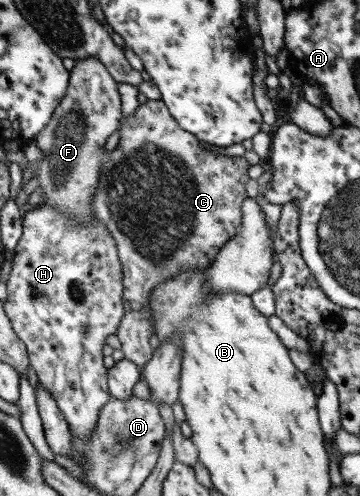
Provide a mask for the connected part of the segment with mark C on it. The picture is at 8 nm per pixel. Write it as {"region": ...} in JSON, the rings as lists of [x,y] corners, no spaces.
{"region":[[[162,98],[139,104],[133,114],[122,119],[119,132],[118,145],[110,152],[102,168],[100,183],[92,196],[92,203],[98,220],[106,224],[118,242],[123,265],[126,317],[115,335],[124,359],[140,366],[141,377],[134,386],[134,394],[139,398],[151,399],[151,389],[142,376],[142,370],[154,358],[155,353],[149,342],[155,330],[155,323],[151,319],[151,297],[158,292],[160,286],[173,282],[186,273],[186,270],[207,269],[221,249],[239,234],[243,224],[243,202],[248,197],[247,170],[251,164],[245,157],[215,153],[203,147],[199,138],[191,131],[183,130]]]}

